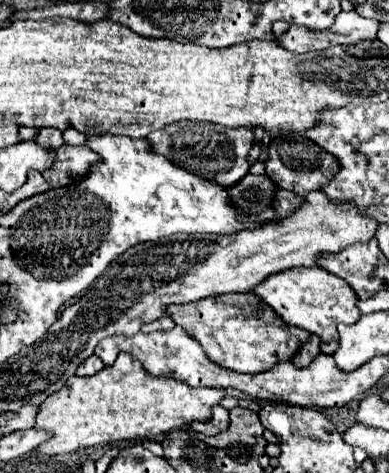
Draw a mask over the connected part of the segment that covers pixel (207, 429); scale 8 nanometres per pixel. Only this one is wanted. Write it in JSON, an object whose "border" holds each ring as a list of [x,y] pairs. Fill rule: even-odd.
{"border":[[[215,405],[209,421],[205,421],[205,423],[193,421],[193,425],[189,425],[189,427],[197,433],[203,433],[203,435],[217,435],[217,433],[225,431],[227,425],[229,425],[229,411],[223,409],[221,405]]]}

